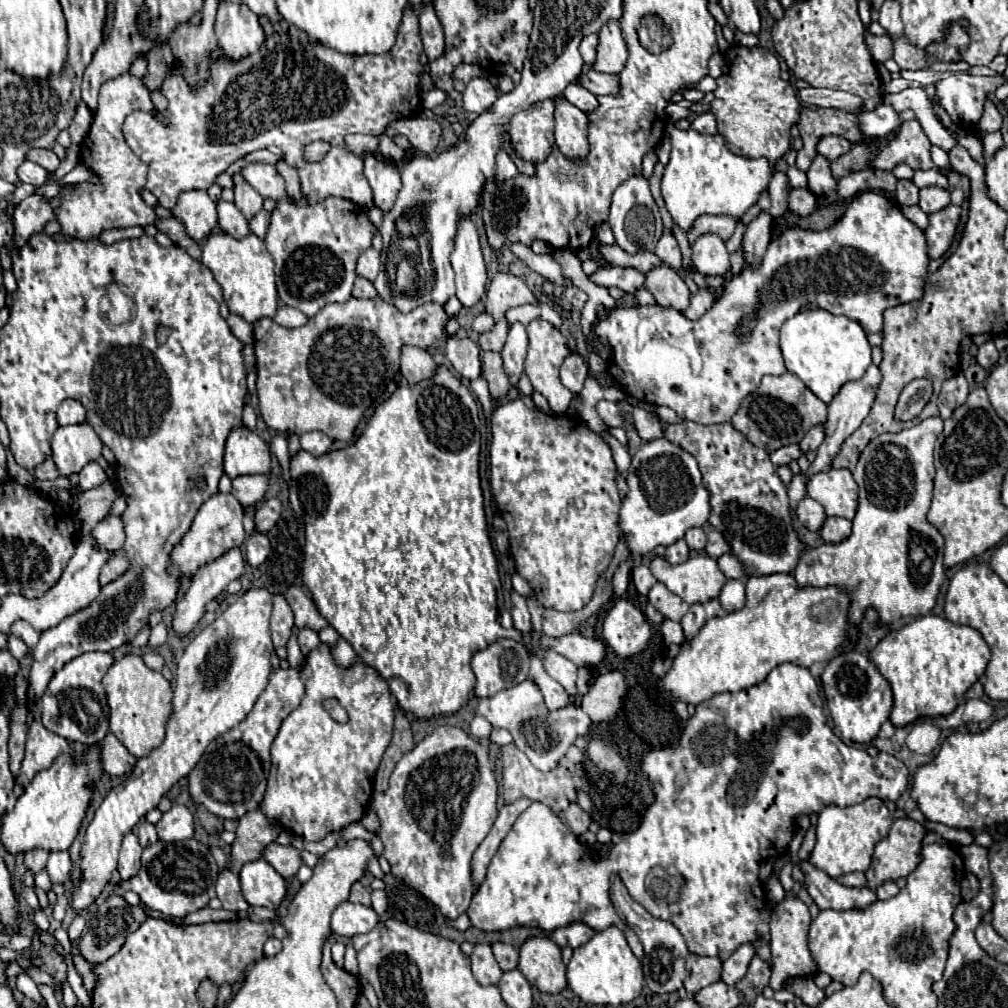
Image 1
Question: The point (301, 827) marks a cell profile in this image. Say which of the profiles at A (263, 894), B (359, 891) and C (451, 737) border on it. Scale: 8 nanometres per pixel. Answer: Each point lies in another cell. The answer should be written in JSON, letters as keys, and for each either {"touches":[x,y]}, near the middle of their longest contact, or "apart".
{"A":"apart","B":"apart","C":{"touches":[370,799]}}

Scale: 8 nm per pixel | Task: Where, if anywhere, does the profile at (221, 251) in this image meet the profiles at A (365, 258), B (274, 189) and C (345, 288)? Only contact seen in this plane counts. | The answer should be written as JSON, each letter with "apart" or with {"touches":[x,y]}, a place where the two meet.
{"A":"apart","B":"apart","C":{"touches":[273,270]}}

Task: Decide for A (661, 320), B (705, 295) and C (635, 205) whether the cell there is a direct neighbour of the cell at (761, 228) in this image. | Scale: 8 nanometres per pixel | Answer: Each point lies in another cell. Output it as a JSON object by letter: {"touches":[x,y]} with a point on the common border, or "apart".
{"A":{"touches":[761,258]},"B":"apart","C":"apart"}

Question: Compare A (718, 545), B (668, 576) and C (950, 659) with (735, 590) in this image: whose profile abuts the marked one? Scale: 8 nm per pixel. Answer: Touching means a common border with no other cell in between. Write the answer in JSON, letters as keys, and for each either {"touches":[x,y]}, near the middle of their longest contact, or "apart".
{"A":"apart","B":{"touches":[721,588]},"C":"apart"}

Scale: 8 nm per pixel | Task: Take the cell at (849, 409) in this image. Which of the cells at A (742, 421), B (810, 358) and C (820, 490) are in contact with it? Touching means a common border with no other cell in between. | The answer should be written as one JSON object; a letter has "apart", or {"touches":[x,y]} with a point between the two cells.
{"A":{"touches":[826,413]},"B":{"touches":[849,381]},"C":{"touches":[819,472]}}

